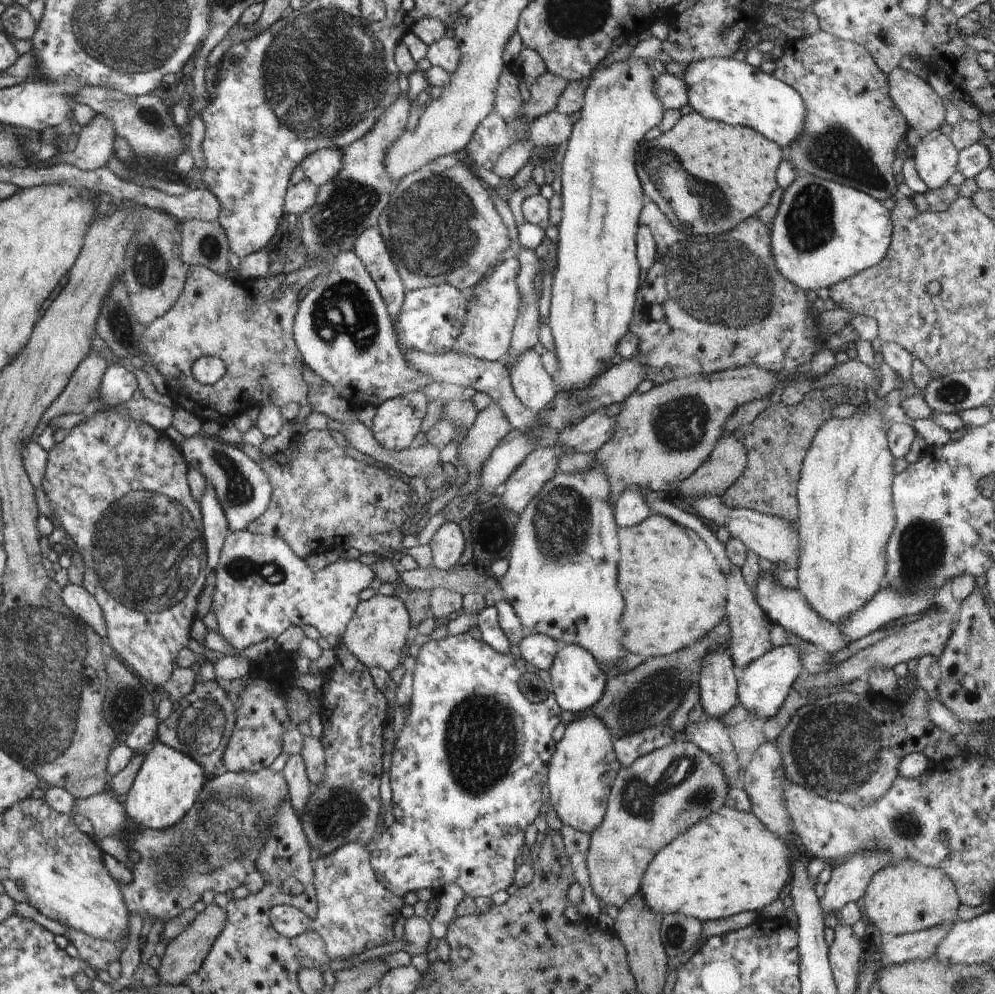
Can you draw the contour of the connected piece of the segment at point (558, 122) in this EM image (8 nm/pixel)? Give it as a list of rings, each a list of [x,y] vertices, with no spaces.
[[[553,111],[541,114],[530,124],[529,140],[524,144],[530,146],[548,145],[553,150],[571,137],[573,124],[567,114]]]

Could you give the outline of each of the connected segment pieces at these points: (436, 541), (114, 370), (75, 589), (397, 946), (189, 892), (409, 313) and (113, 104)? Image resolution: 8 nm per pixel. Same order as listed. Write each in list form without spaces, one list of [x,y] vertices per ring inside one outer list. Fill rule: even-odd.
[[[446,521],[438,528],[429,542],[433,556],[433,566],[441,571],[447,571],[457,566],[462,556],[466,542],[460,530],[460,525]]]
[[[111,365],[101,378],[101,402],[95,403],[96,409],[123,405],[132,399],[137,385],[136,377],[131,370],[125,369],[122,365]]]
[[[69,583],[65,586],[65,603],[83,620],[94,632],[107,636],[107,624],[105,618],[93,594],[82,585]]]
[[[415,915],[405,919],[404,936],[388,944],[382,944],[373,948],[365,948],[360,954],[356,954],[352,965],[358,966],[370,959],[383,958],[385,955],[404,951],[411,957],[427,953],[428,942],[431,938],[431,928],[429,921]]]
[[[262,769],[260,772],[223,771],[215,777],[208,778],[200,798],[176,826],[156,830],[130,824],[123,837],[126,852],[136,850],[140,859],[138,862],[130,862],[126,856],[123,864],[128,869],[132,868],[133,880],[131,883],[122,881],[119,883],[131,914],[150,917],[152,922],[162,920],[165,924],[172,918],[180,916],[184,910],[192,908],[206,890],[212,890],[214,894],[231,896],[233,890],[245,884],[250,872],[256,870],[257,858],[269,839],[273,820],[281,804],[288,800],[289,786],[282,771],[273,772],[269,769]]]
[[[449,284],[406,291],[395,322],[398,344],[404,351],[420,351],[430,355],[449,353],[463,327],[468,301],[467,293]]]
[[[89,87],[74,98],[76,105],[88,105],[96,113],[109,118],[114,123],[117,134],[129,142],[132,154],[150,156],[157,160],[158,158],[170,160],[170,157],[176,155],[178,158],[183,153],[182,146],[188,144],[187,138],[180,138],[183,130],[180,130],[174,122],[170,108],[166,107],[157,96],[125,95],[123,92],[106,87]]]

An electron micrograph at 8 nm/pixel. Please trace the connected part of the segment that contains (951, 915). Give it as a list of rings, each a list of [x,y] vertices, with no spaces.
[[[904,859],[892,862],[872,875],[864,895],[863,918],[868,922],[871,931],[879,930],[884,937],[901,935],[937,927],[940,923],[956,922],[959,920],[956,912],[960,903],[955,884],[941,868]]]

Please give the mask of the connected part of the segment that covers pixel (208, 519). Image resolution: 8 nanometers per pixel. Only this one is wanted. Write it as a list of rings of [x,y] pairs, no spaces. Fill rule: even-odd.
[[[209,481],[204,496],[201,498],[202,516],[205,521],[206,544],[209,545],[209,565],[215,569],[219,563],[220,551],[230,530],[223,508],[216,498],[214,489]]]

